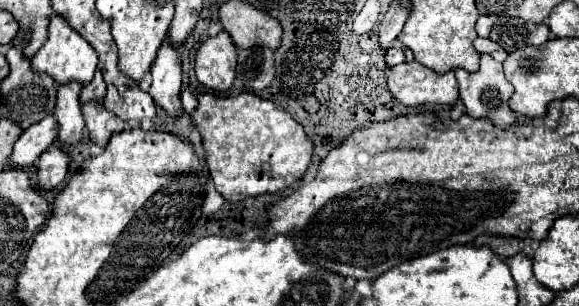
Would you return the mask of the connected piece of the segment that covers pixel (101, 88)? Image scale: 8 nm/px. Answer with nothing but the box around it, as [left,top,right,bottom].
[80,70,106,102]

